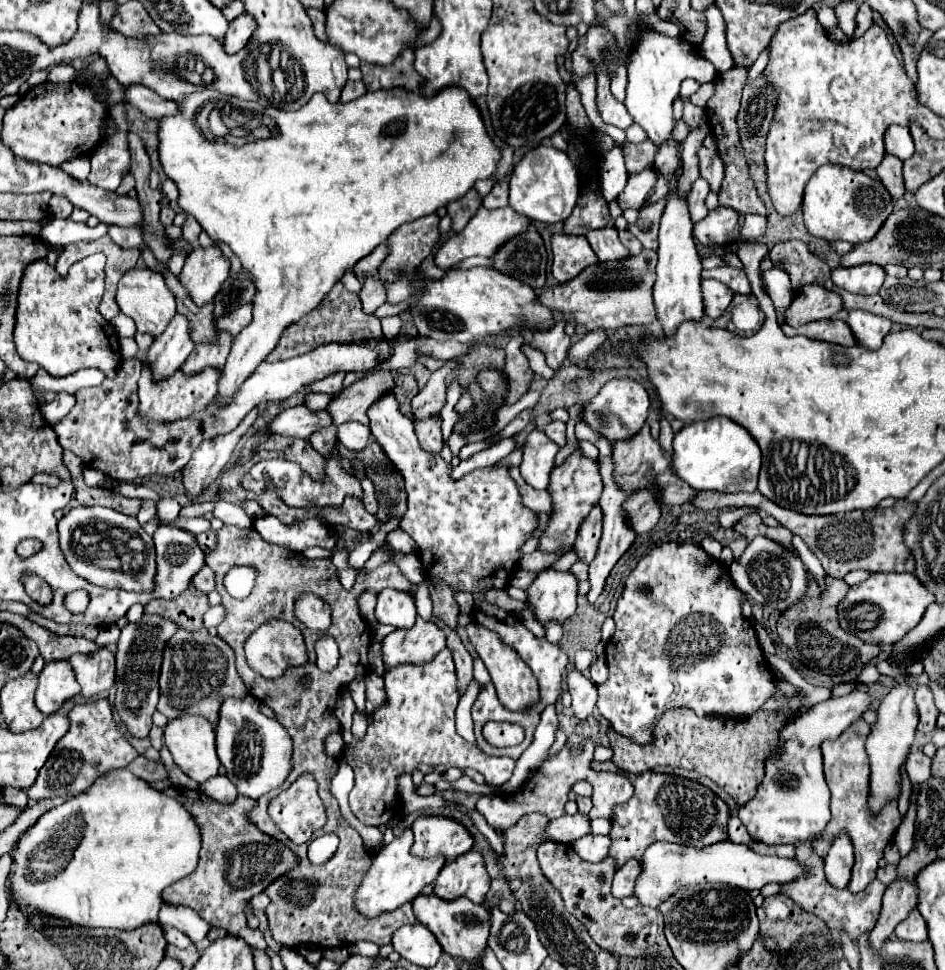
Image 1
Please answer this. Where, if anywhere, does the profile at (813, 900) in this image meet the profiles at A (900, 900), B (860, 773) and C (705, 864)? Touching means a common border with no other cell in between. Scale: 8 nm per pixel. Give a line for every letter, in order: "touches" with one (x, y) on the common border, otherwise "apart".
A: touches (879, 911)
B: touches (862, 890)
C: touches (798, 876)

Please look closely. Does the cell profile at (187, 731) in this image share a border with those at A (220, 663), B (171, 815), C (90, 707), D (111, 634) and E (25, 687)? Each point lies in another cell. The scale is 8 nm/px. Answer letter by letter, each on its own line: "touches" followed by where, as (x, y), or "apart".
A: touches (195, 714)
B: apart
C: apart
D: apart
E: apart

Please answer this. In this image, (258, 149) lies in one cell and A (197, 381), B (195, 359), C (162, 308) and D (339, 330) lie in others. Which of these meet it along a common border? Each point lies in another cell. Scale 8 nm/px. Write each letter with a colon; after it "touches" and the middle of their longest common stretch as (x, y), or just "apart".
A: touches (217, 383)
B: touches (228, 352)
C: apart
D: touches (323, 297)

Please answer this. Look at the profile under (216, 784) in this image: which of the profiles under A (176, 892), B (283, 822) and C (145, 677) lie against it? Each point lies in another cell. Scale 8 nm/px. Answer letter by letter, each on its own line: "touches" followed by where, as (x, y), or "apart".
A: touches (216, 799)
B: apart
C: apart

